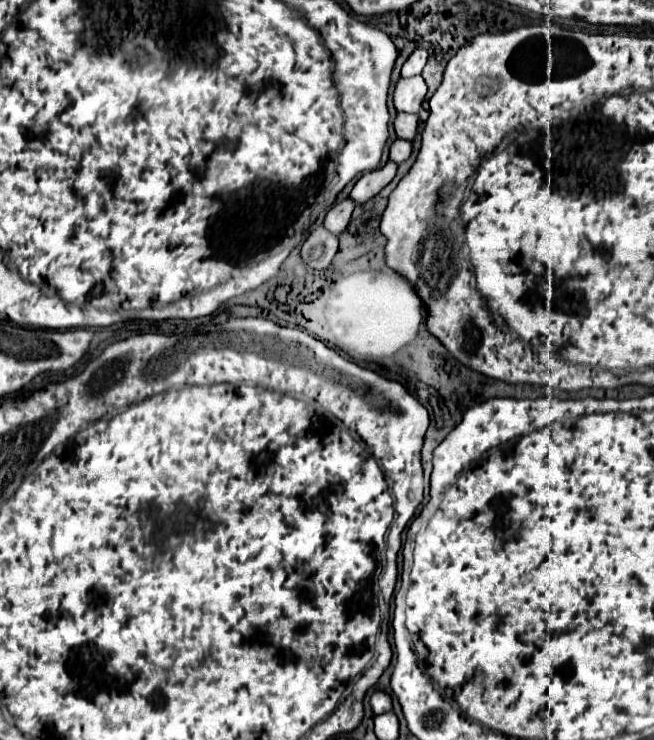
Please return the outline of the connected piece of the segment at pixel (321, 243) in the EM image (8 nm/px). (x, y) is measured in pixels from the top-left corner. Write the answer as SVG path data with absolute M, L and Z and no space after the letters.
M317 227L305 239L301 247L301 257L311 269L327 269L337 253L337 237L325 227Z

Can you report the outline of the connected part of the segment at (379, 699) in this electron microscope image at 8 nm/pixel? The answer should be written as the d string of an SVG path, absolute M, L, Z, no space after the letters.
M375 691L371 695L371 709L373 709L375 715L391 711L391 697L387 693L383 693L383 691Z

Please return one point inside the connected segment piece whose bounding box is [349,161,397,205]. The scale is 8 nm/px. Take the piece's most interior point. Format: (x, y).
(369, 185)

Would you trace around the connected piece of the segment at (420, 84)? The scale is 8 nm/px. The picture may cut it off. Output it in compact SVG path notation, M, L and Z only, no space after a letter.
M409 77L409 79L399 79L393 91L393 103L397 111L403 113L419 113L423 97L427 93L427 85L423 77Z

